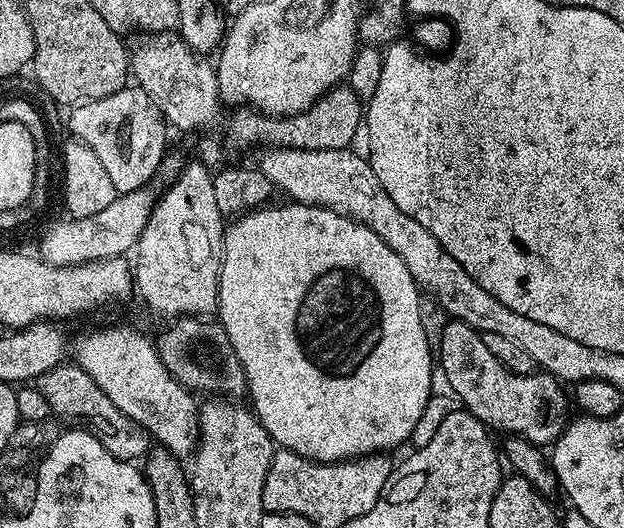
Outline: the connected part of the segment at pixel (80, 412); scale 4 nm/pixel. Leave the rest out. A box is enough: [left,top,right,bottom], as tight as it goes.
[36,364,152,462]

